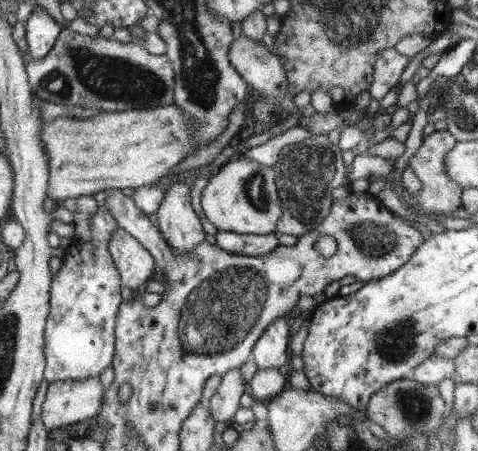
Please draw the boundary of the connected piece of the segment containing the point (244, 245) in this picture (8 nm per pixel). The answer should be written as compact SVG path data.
M218 230L215 234L217 245L232 254L264 256L279 245L275 233L269 235L238 234Z

